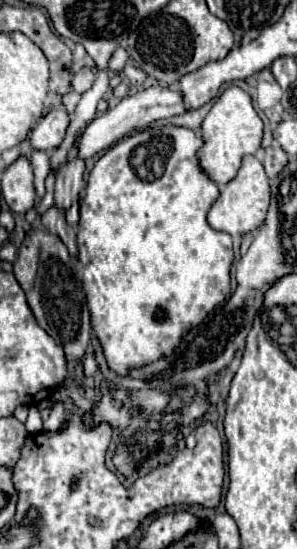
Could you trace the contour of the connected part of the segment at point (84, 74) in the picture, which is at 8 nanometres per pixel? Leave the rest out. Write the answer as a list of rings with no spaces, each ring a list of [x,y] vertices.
[[[83,67],[81,71],[77,71],[77,73],[73,75],[73,79],[71,79],[73,89],[75,89],[75,91],[79,91],[79,93],[83,93],[83,91],[91,89],[91,85],[93,85],[93,83],[95,83],[95,73],[93,73],[89,67]]]

